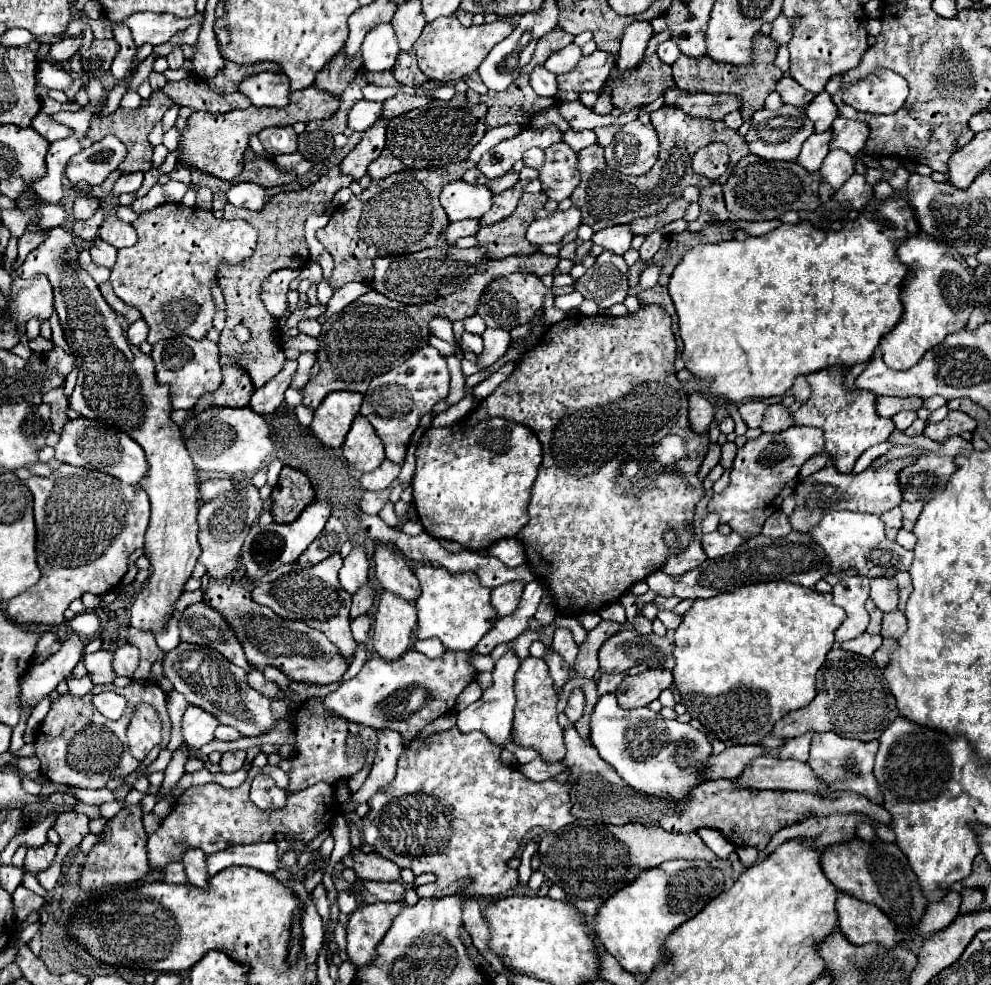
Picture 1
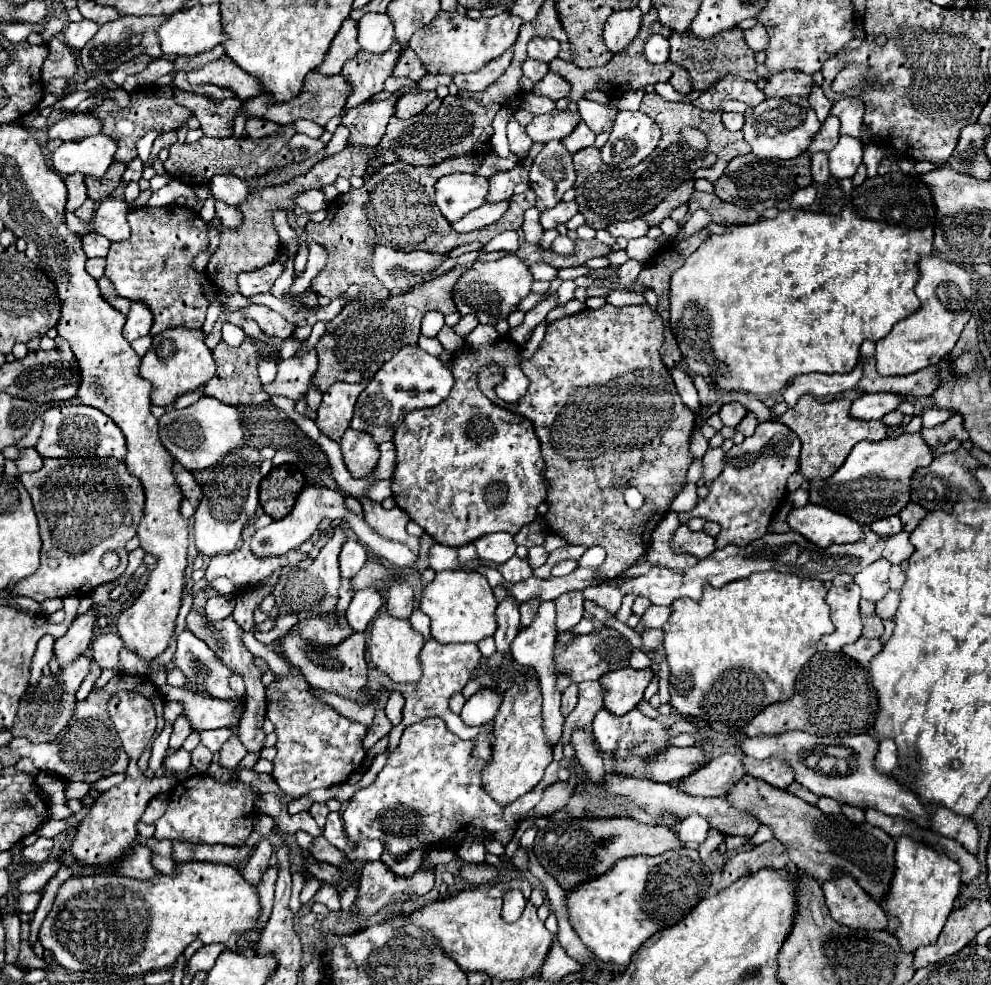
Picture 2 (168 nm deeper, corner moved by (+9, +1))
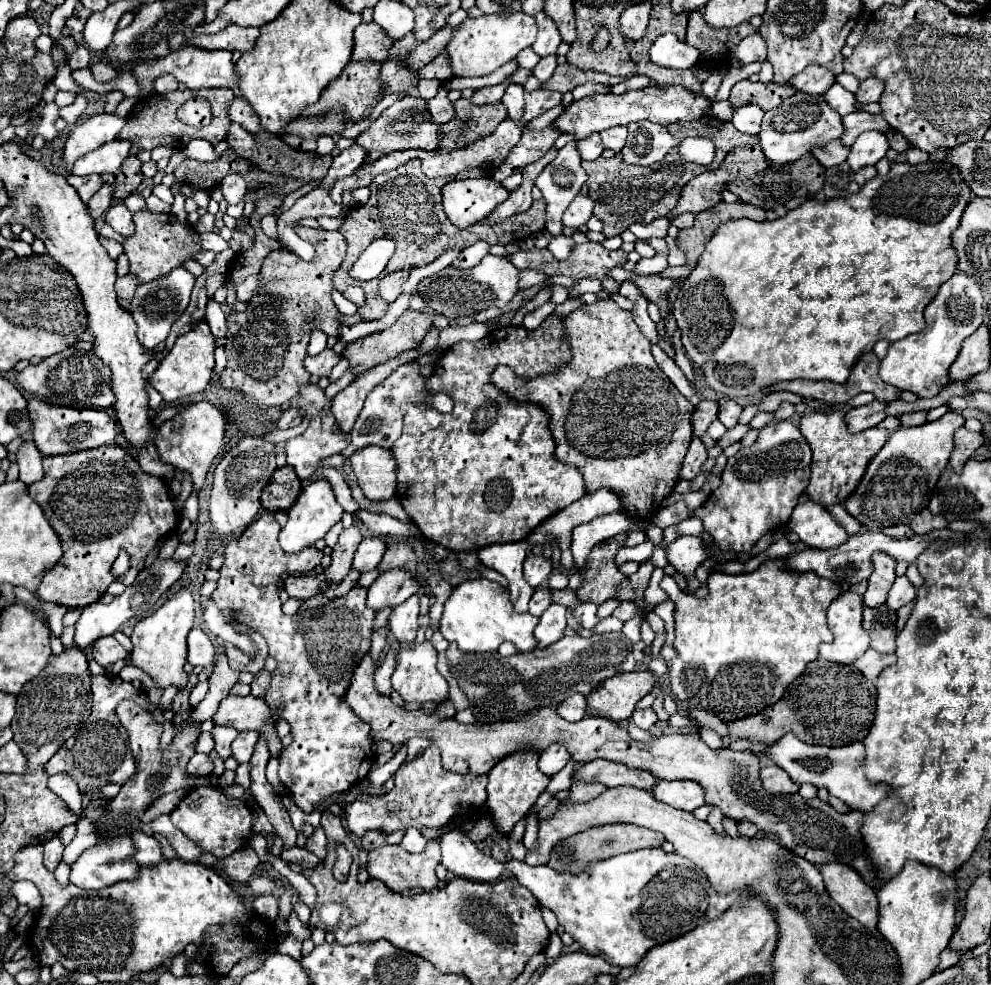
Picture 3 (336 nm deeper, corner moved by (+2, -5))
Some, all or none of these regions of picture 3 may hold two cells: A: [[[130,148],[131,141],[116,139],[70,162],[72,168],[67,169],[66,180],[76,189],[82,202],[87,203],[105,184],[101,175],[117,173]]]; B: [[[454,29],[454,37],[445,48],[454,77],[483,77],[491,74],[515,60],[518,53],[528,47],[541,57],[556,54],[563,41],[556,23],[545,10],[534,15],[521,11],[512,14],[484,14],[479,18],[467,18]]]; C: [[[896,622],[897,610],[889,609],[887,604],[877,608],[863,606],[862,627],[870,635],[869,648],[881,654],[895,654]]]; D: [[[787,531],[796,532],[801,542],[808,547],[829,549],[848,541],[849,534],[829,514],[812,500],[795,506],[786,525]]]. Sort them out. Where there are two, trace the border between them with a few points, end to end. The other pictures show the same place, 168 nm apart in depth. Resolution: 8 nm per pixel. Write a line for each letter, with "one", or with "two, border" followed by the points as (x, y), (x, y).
A: two, border (67, 172), (80, 175), (90, 173), (98, 173), (100, 175)
B: two, border (533, 15), (536, 37), (531, 47)
C: one
D: one

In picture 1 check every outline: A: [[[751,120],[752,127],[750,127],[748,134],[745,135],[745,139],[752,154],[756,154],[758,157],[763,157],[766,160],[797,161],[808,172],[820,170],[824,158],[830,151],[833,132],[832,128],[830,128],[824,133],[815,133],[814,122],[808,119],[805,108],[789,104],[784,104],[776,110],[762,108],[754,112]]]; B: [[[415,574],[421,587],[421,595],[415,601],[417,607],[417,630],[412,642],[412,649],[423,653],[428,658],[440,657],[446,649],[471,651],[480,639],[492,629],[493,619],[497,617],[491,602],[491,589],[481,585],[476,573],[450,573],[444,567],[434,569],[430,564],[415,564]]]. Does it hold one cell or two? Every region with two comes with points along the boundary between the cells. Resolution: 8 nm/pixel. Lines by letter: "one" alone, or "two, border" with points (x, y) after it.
A: two, border (814, 131), (801, 145), (796, 160)
B: two, border (415, 639), (436, 637), (446, 648)

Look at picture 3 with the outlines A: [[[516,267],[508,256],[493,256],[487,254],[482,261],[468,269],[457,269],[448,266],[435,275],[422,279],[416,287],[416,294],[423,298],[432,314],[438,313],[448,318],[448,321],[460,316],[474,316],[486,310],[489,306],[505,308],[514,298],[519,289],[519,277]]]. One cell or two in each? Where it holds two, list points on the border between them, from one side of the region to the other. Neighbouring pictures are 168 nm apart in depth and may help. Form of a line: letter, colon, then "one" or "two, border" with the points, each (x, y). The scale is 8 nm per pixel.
A: one

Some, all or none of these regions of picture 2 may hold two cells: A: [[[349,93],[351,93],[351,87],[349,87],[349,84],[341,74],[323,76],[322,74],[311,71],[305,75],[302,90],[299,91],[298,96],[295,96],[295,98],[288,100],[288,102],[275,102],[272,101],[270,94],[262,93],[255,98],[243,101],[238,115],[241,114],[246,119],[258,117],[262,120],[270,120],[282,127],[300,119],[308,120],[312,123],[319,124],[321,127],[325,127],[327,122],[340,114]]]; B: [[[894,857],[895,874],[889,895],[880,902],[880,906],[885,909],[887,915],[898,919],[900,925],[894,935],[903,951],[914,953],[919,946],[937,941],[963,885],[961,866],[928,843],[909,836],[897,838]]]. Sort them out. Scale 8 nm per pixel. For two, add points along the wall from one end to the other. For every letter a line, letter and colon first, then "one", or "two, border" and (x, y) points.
A: one
B: one

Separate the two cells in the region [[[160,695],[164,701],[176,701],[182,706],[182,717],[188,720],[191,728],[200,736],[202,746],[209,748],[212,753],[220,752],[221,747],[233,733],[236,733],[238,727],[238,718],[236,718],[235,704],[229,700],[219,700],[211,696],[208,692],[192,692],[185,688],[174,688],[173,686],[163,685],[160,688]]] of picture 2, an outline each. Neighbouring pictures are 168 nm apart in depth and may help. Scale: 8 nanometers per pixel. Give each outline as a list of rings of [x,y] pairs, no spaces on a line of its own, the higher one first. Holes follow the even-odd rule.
[[[163,685],[160,695],[164,701],[176,701],[182,706],[182,717],[195,732],[217,728],[238,727],[235,704],[229,700],[219,700],[208,692],[192,692],[185,688]]]
[[[217,728],[214,730],[202,730],[202,732],[198,732],[200,736],[200,743],[202,746],[209,748],[212,753],[220,752],[221,747],[231,736],[233,733],[236,733],[236,728]]]

